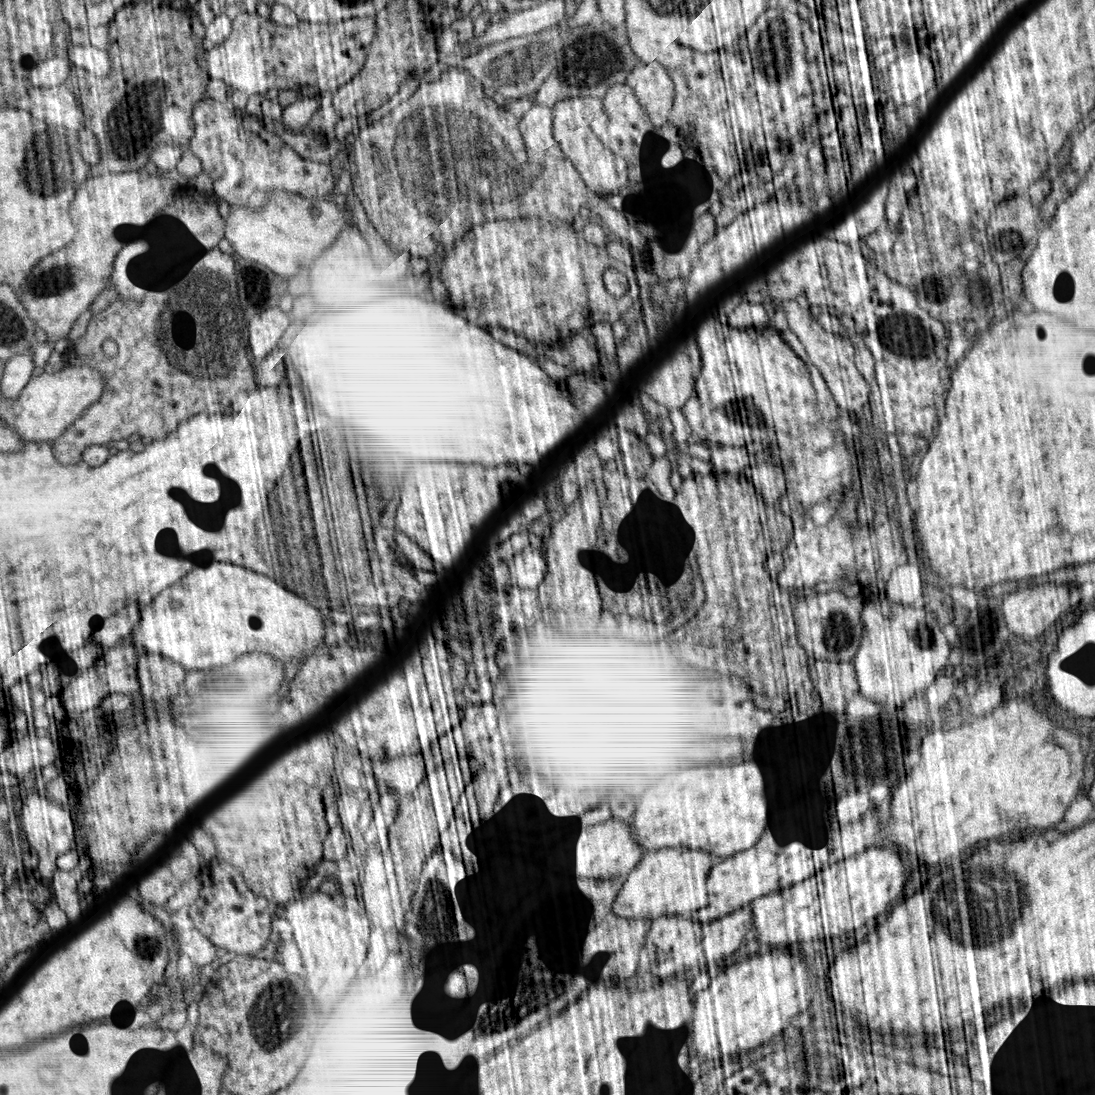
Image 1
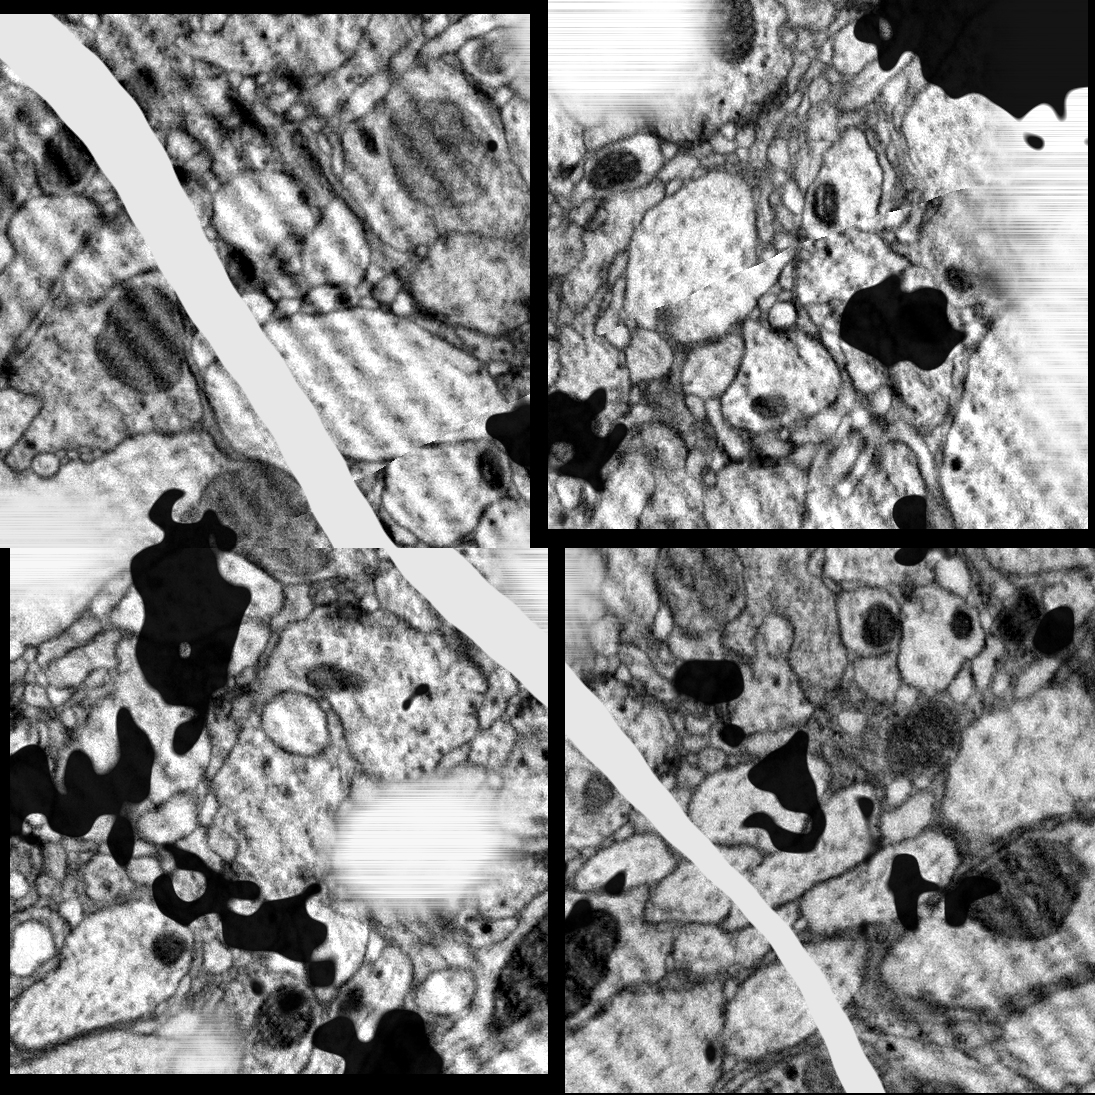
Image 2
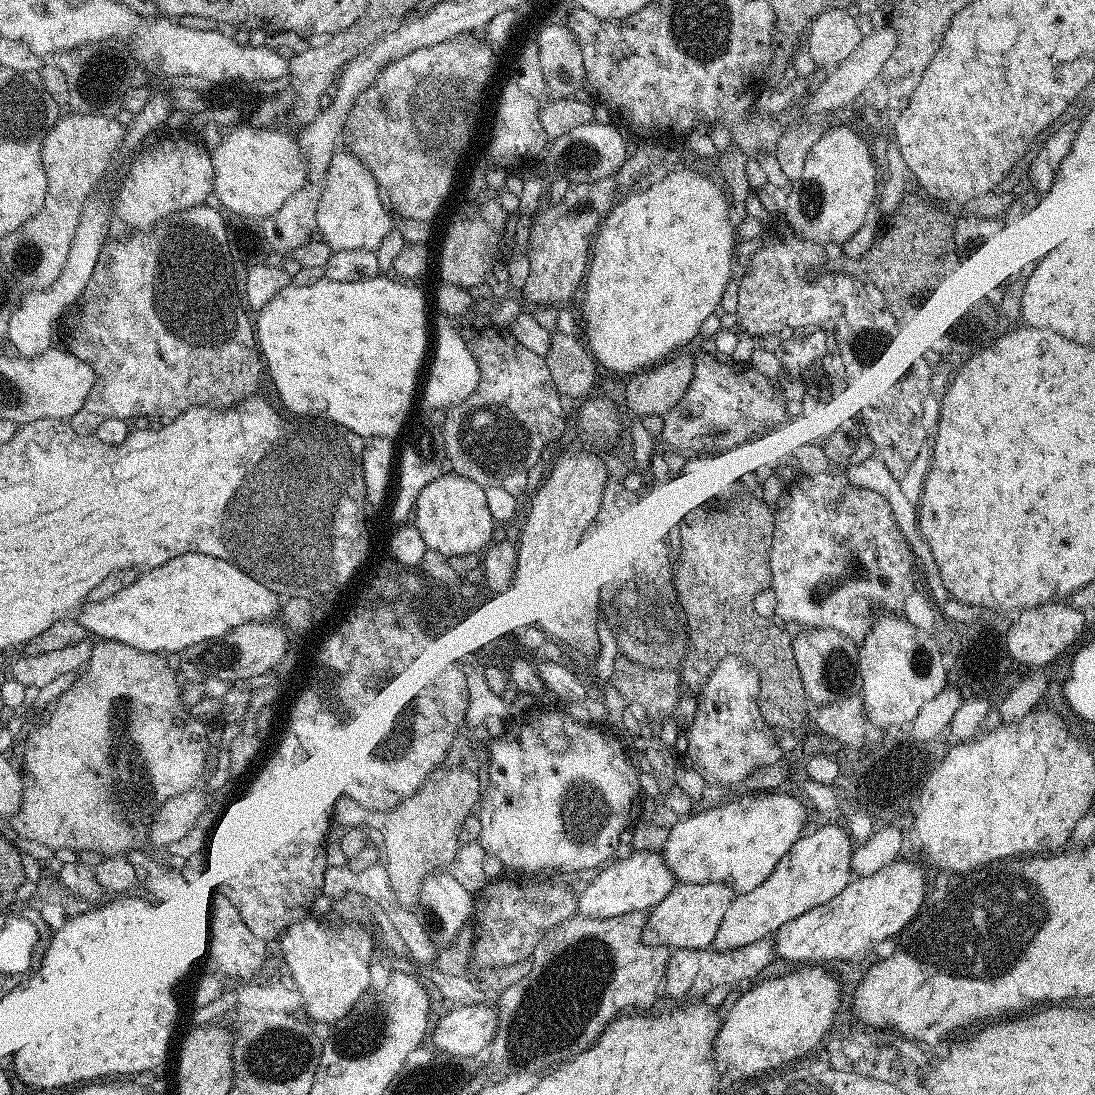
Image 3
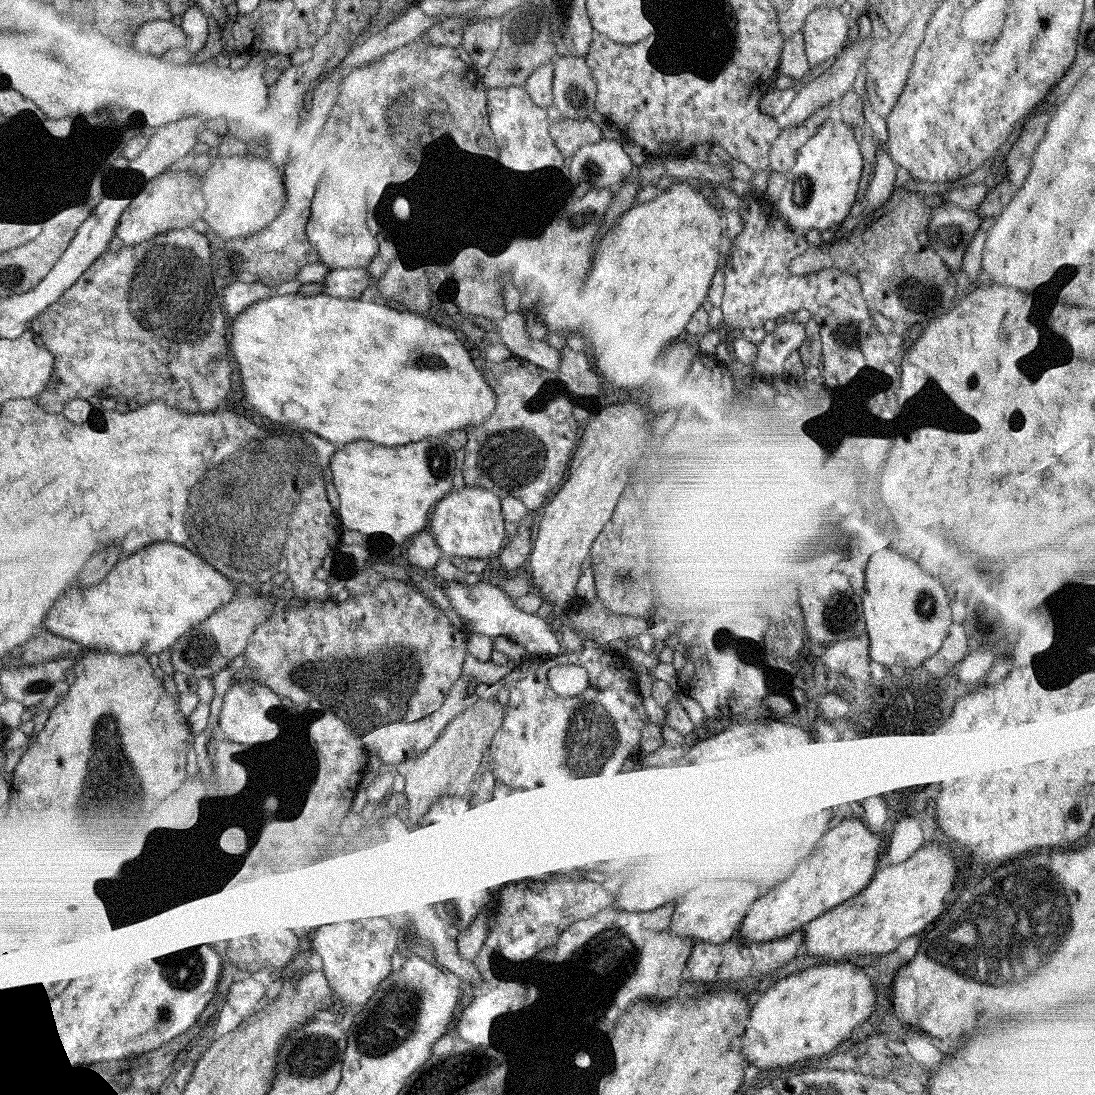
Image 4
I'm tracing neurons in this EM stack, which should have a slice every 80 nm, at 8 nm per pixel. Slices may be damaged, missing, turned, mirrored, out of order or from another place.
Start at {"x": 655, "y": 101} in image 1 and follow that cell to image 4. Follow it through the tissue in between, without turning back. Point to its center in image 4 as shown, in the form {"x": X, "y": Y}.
{"x": 574, "y": 90}

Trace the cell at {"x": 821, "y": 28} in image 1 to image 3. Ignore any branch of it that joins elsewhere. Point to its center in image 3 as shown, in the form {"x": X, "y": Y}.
{"x": 796, "y": 4}

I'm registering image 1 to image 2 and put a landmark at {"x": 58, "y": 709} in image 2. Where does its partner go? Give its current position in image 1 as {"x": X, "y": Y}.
{"x": 67, "y": 731}

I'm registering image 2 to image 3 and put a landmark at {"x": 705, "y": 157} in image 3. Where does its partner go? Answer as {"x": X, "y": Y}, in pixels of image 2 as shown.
{"x": 728, "y": 162}

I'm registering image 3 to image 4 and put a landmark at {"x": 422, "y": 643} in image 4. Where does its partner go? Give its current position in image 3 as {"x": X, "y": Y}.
{"x": 409, "y": 647}

